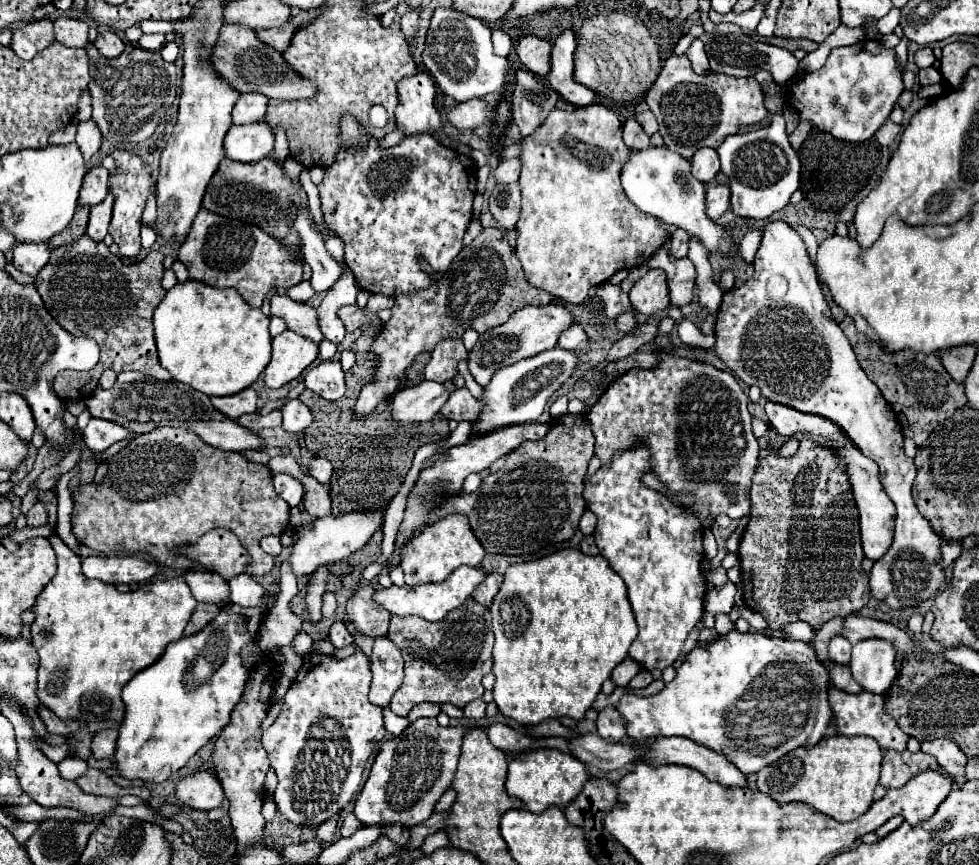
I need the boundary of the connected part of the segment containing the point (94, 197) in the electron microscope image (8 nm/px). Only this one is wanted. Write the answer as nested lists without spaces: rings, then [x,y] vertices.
[[[94,167],[84,175],[78,203],[92,207],[100,203],[106,197],[106,193],[108,193],[108,171],[104,167]]]

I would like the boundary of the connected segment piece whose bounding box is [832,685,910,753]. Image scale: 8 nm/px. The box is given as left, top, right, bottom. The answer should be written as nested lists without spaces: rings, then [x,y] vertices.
[[[832,685],[832,711],[834,711],[834,717],[836,717],[836,727],[838,727],[838,733],[840,735],[848,735],[848,737],[854,737],[854,735],[868,735],[868,737],[874,737],[878,741],[878,745],[882,749],[892,749],[892,751],[904,751],[906,749],[906,743],[908,743],[908,735],[896,725],[896,721],[892,721],[892,717],[888,717],[884,713],[884,701],[880,695],[872,695],[872,693],[844,693],[840,689],[836,689]]]

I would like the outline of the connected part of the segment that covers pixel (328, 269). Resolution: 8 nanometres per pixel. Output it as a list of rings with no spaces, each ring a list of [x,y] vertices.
[[[300,207],[298,213],[294,215],[294,229],[300,237],[300,253],[302,253],[304,261],[312,267],[310,283],[312,283],[314,291],[316,293],[328,291],[340,277],[342,269],[324,249],[322,235],[316,231],[308,207]]]

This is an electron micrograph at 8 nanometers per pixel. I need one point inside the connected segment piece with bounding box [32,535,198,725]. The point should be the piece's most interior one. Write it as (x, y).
(92, 639)

